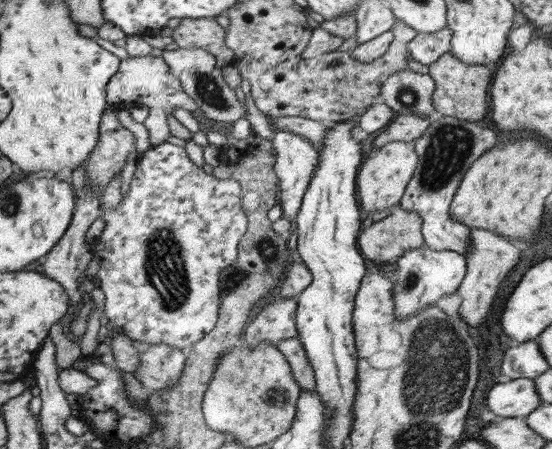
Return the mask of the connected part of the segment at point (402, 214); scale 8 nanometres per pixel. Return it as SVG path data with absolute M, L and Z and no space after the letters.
M400 204L392 206L390 215L374 221L357 236L362 257L382 264L398 258L408 249L423 244L420 234L422 219L416 211L406 211Z

